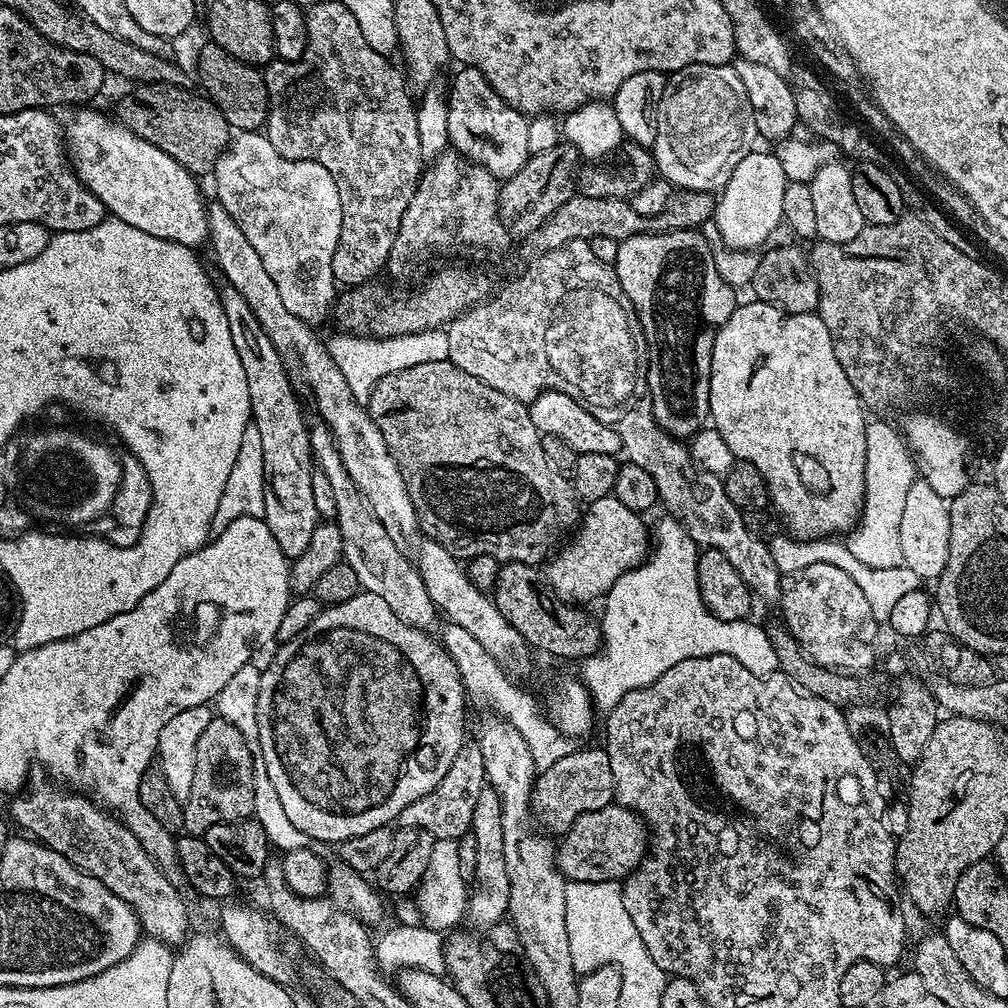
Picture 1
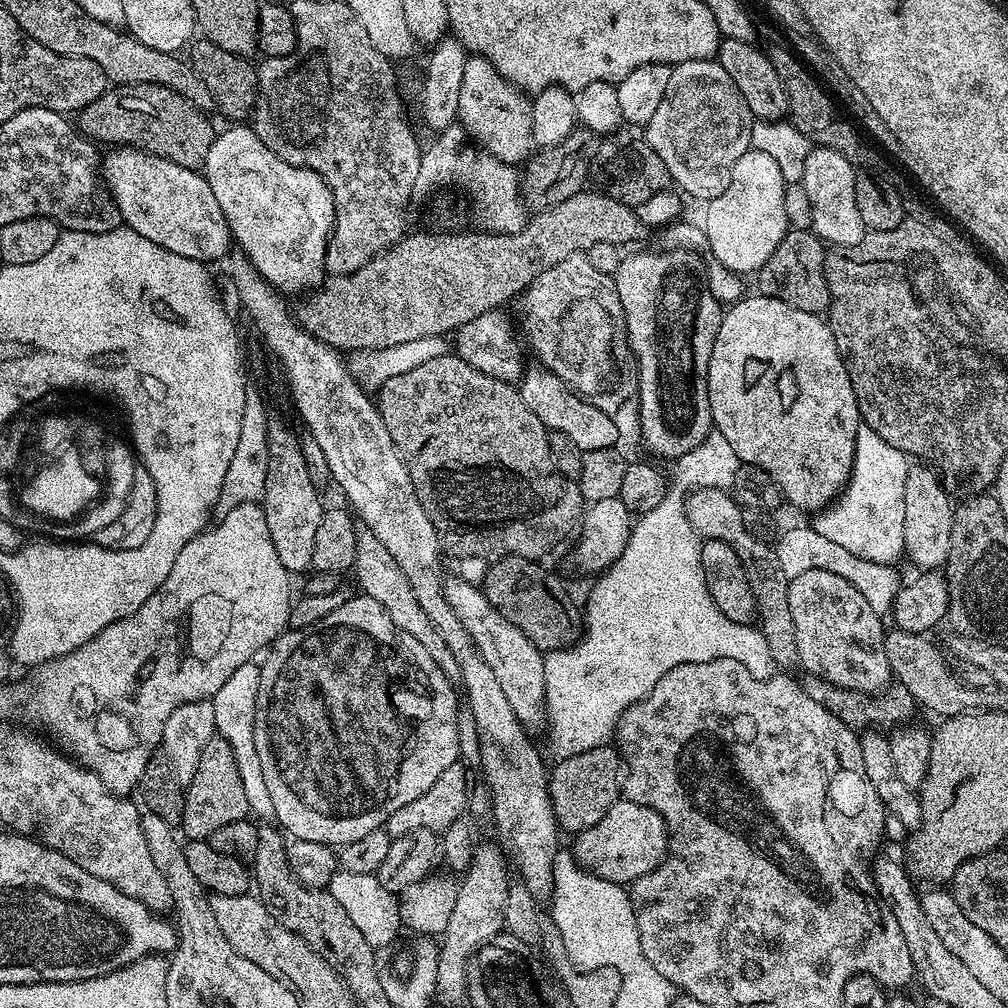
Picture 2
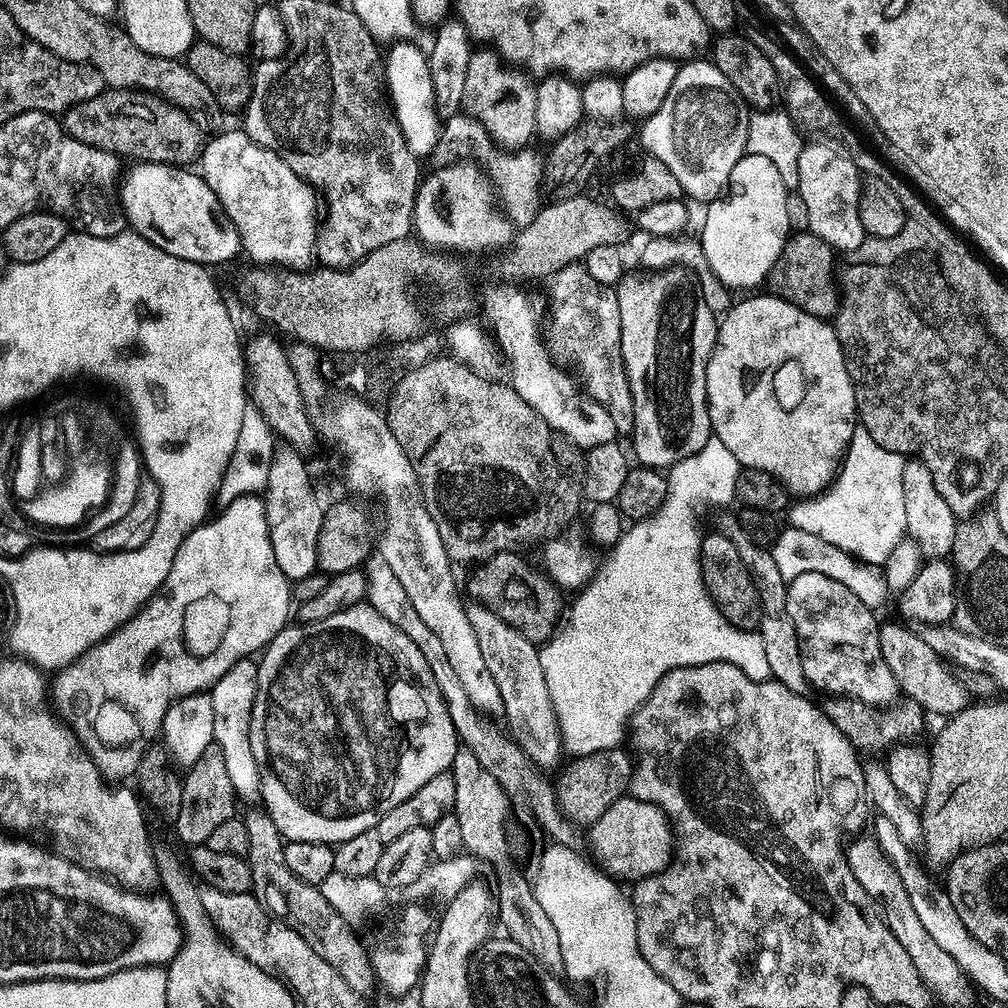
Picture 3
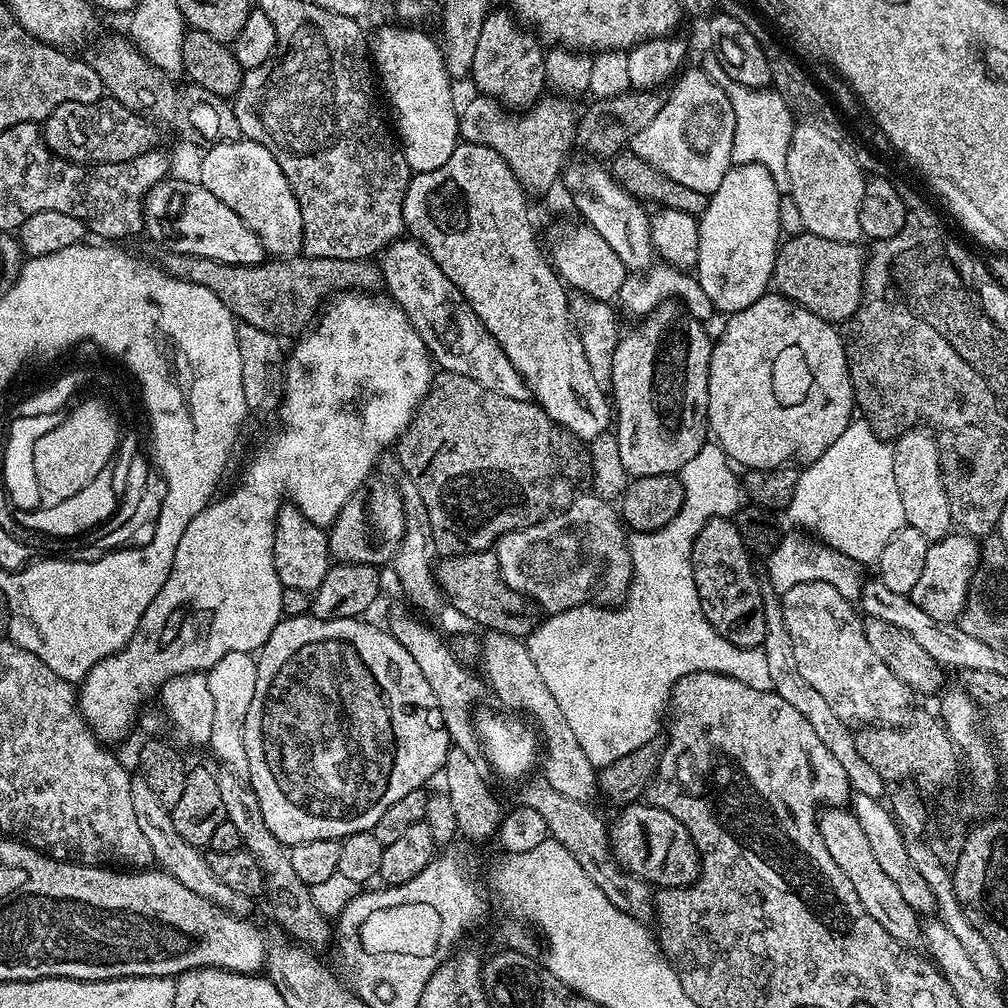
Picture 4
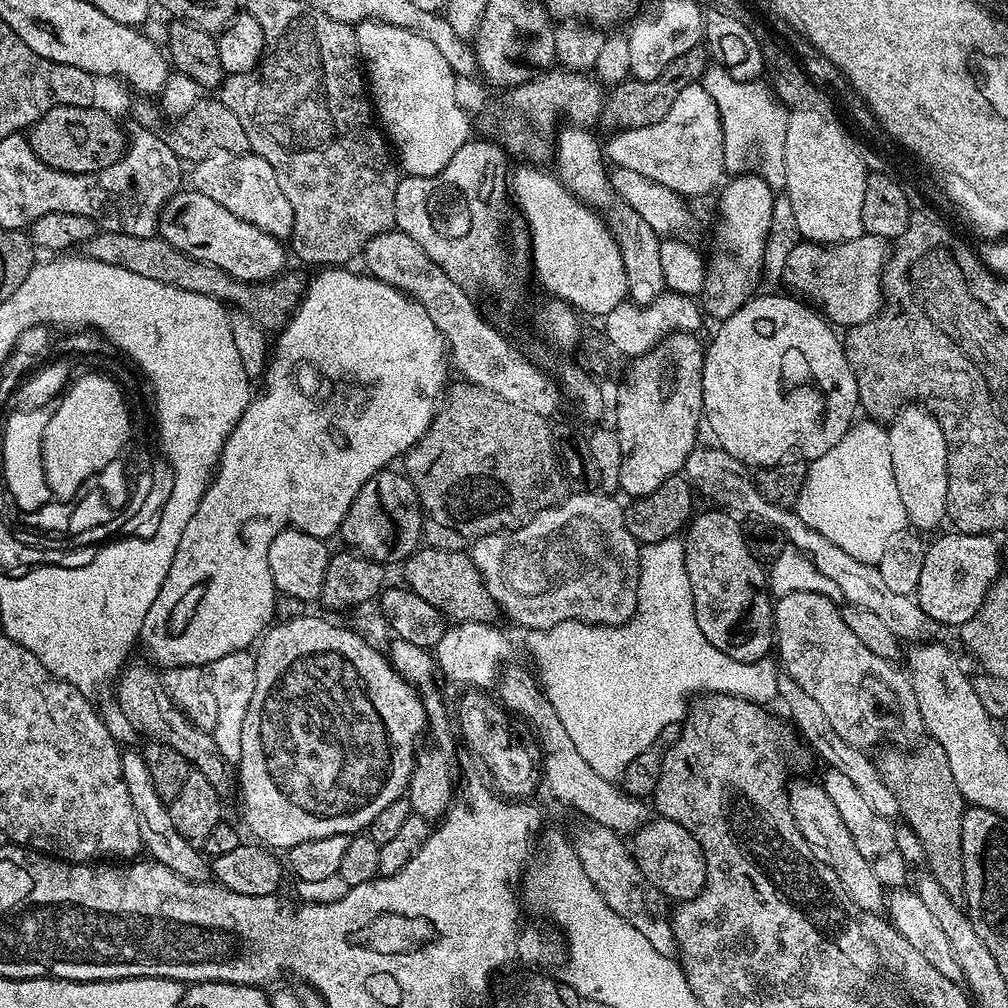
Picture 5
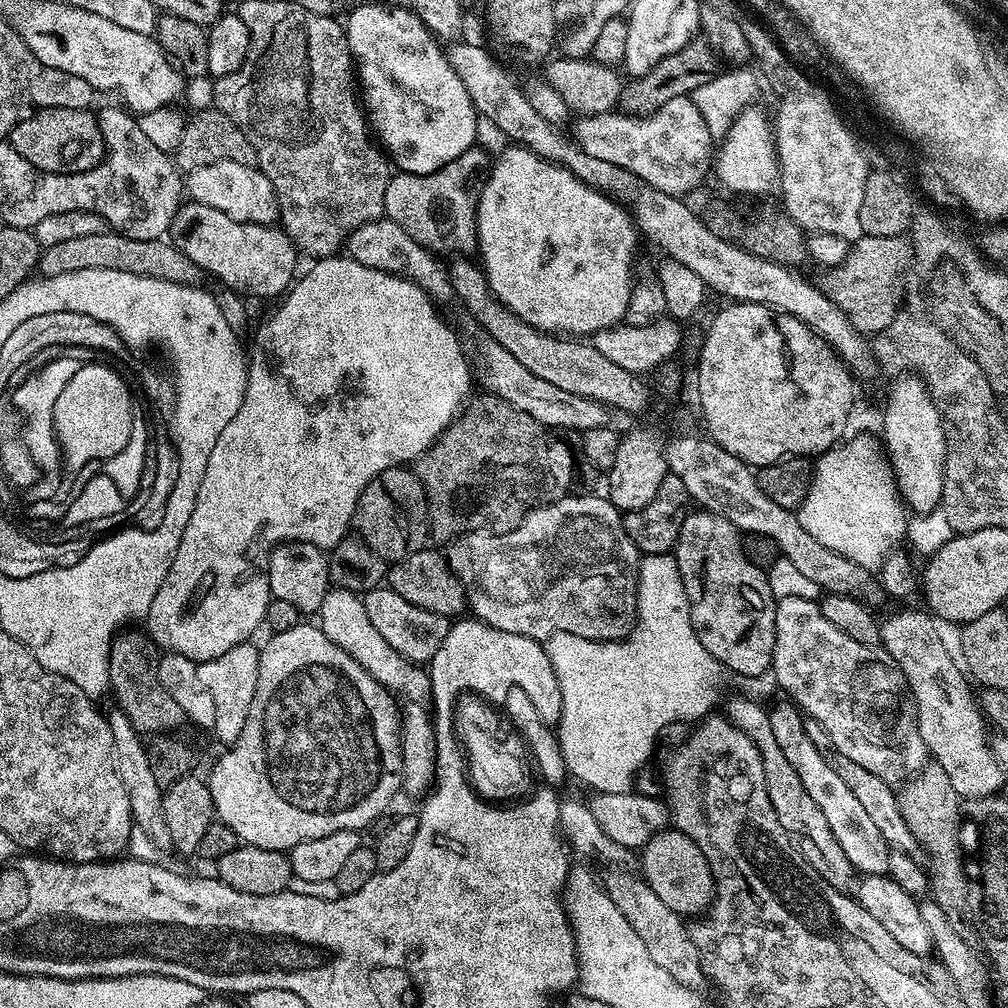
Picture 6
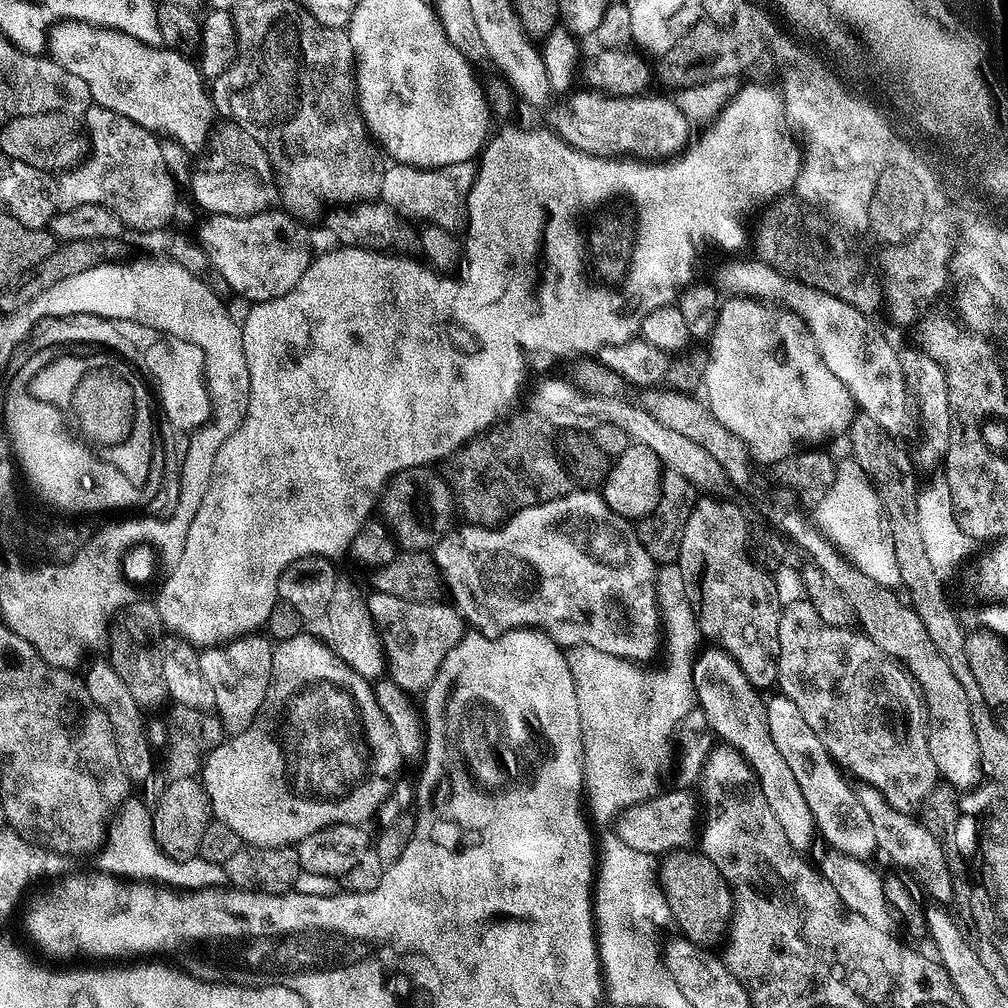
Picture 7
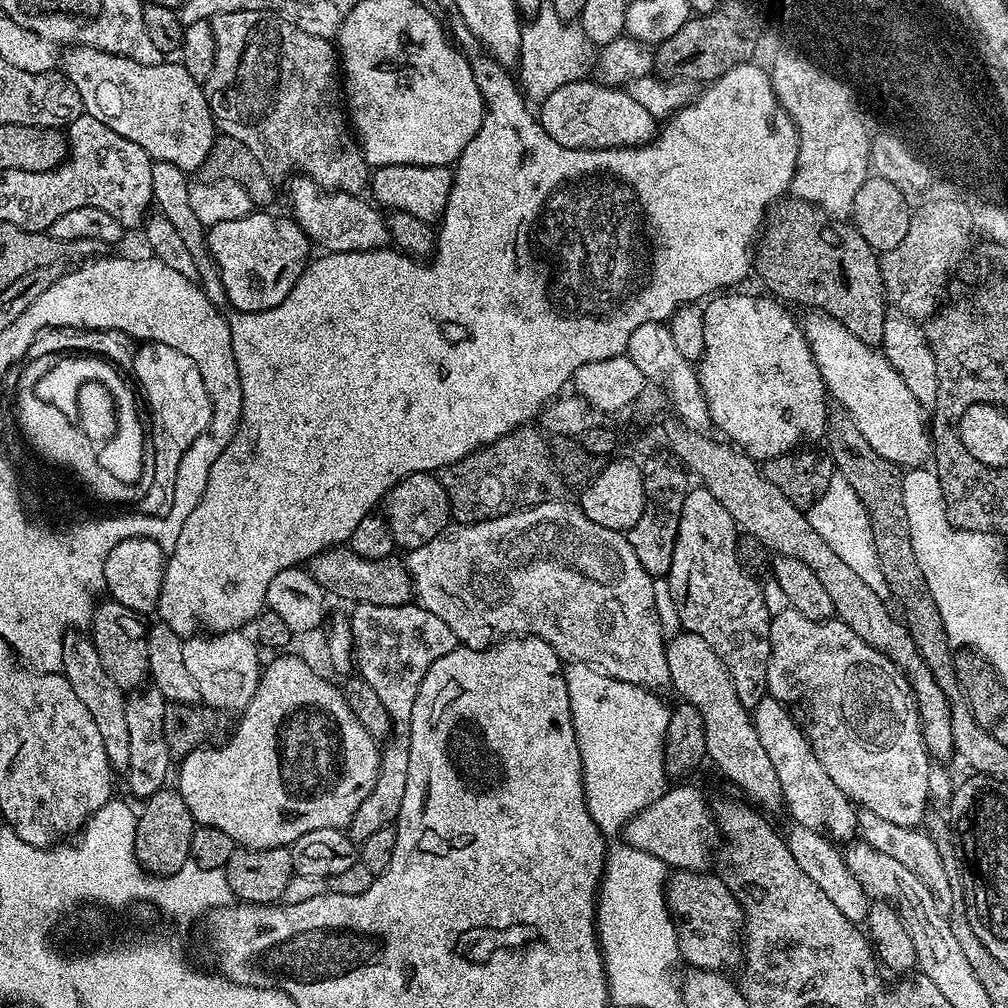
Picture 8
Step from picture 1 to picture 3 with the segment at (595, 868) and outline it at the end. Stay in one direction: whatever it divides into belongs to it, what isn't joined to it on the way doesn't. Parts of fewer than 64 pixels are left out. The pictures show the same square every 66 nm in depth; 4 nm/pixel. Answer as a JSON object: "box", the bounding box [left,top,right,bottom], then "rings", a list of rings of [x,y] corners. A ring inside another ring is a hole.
{"box":[590,794,674,881],"rings":[[[625,794],[590,825],[590,844],[596,854],[599,867],[617,881],[645,880],[664,871],[674,860],[674,829],[661,808],[650,802],[642,802],[637,796]]]}

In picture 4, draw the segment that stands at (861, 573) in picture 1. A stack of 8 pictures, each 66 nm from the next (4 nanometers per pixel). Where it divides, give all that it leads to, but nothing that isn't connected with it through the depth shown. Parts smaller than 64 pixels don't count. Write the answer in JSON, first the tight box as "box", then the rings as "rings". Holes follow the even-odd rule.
{"box":[767,533,862,601],"rings":[[[785,533],[781,537],[778,547],[767,559],[771,591],[783,596],[786,590],[790,590],[790,587],[794,585],[800,585],[802,582],[822,581],[834,586],[843,597],[855,601],[859,597],[862,587],[862,579],[860,580],[858,572],[860,570],[855,561],[805,533],[797,533]]]}

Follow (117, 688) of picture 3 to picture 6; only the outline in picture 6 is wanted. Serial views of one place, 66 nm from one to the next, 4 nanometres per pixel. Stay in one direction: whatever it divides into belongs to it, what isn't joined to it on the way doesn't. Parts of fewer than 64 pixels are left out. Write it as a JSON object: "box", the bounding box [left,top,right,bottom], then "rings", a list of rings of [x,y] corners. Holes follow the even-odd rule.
{"box":[146,254,473,662],"rings":[[[347,254],[325,256],[313,264],[316,265],[304,277],[301,275],[291,285],[290,291],[277,303],[281,304],[264,324],[264,348],[272,360],[264,360],[260,352],[253,356],[251,353],[242,406],[238,414],[230,418],[226,430],[218,434],[214,450],[210,450],[210,462],[206,462],[206,474],[202,474],[202,482],[198,486],[198,502],[194,502],[194,514],[190,514],[190,522],[186,522],[186,530],[182,530],[182,542],[178,542],[170,570],[164,573],[162,586],[158,594],[154,594],[154,602],[146,617],[146,631],[156,647],[165,653],[182,654],[191,660],[203,662],[218,658],[226,654],[226,650],[234,650],[234,646],[251,641],[252,635],[264,624],[269,602],[269,597],[263,591],[256,592],[256,564],[263,565],[273,548],[289,542],[315,544],[317,548],[325,550],[342,542],[342,538],[349,535],[353,527],[362,490],[366,490],[366,486],[370,486],[370,482],[378,478],[382,470],[408,466],[419,460],[420,455],[431,448],[436,439],[455,422],[473,395],[473,365],[456,345],[456,336],[452,333],[451,326],[440,320],[436,313],[437,305],[421,284],[404,276],[362,266]]]}

